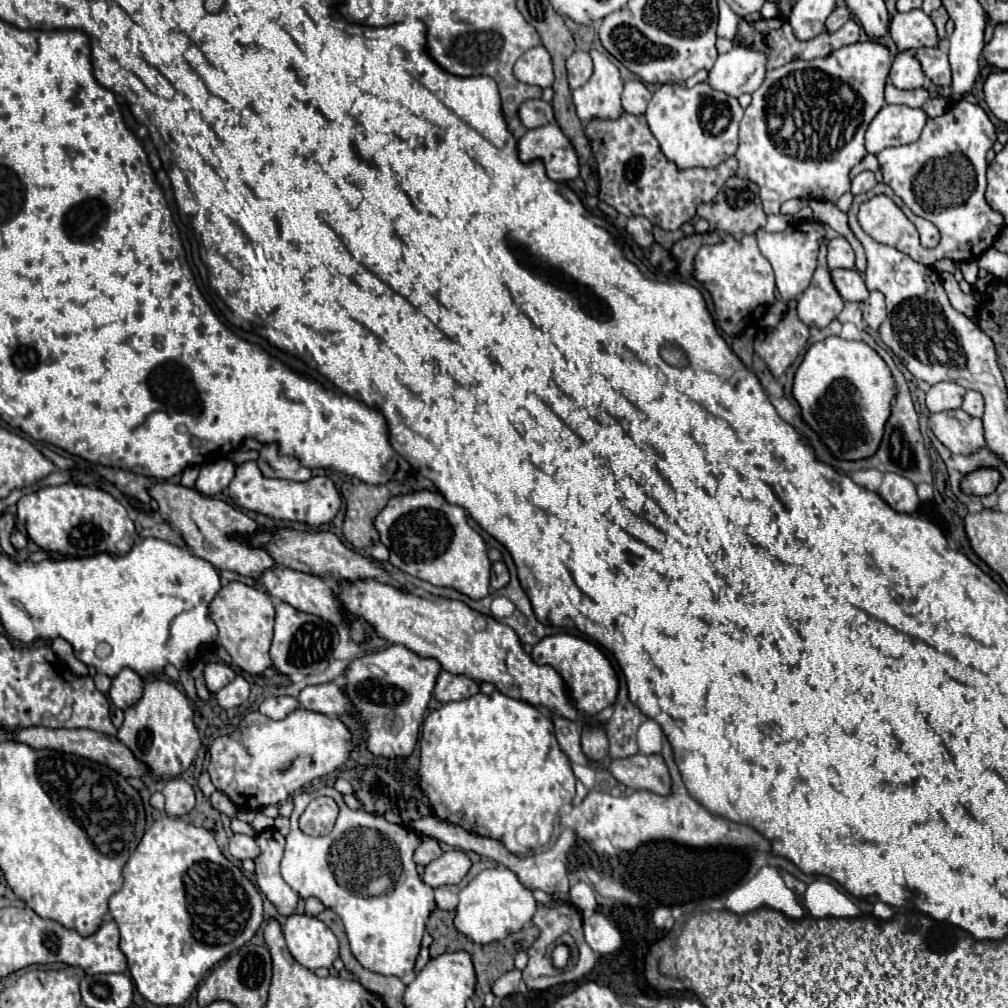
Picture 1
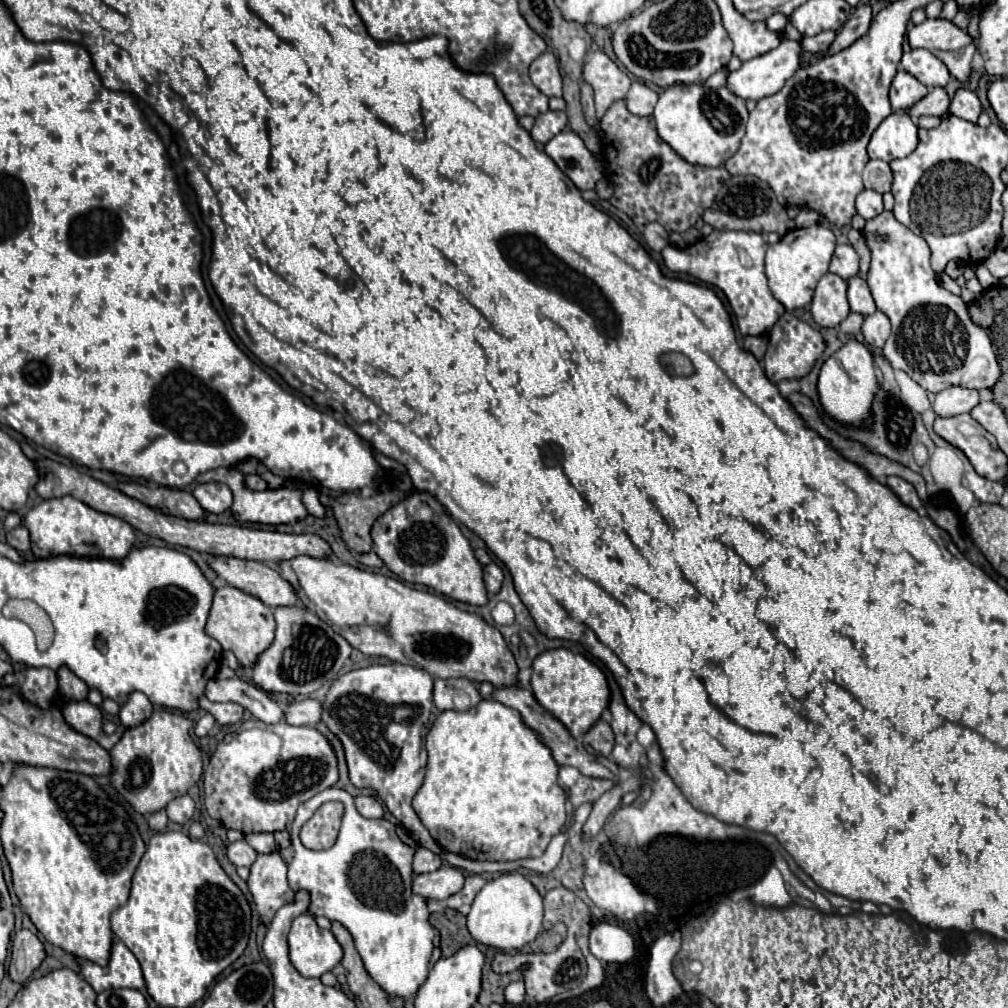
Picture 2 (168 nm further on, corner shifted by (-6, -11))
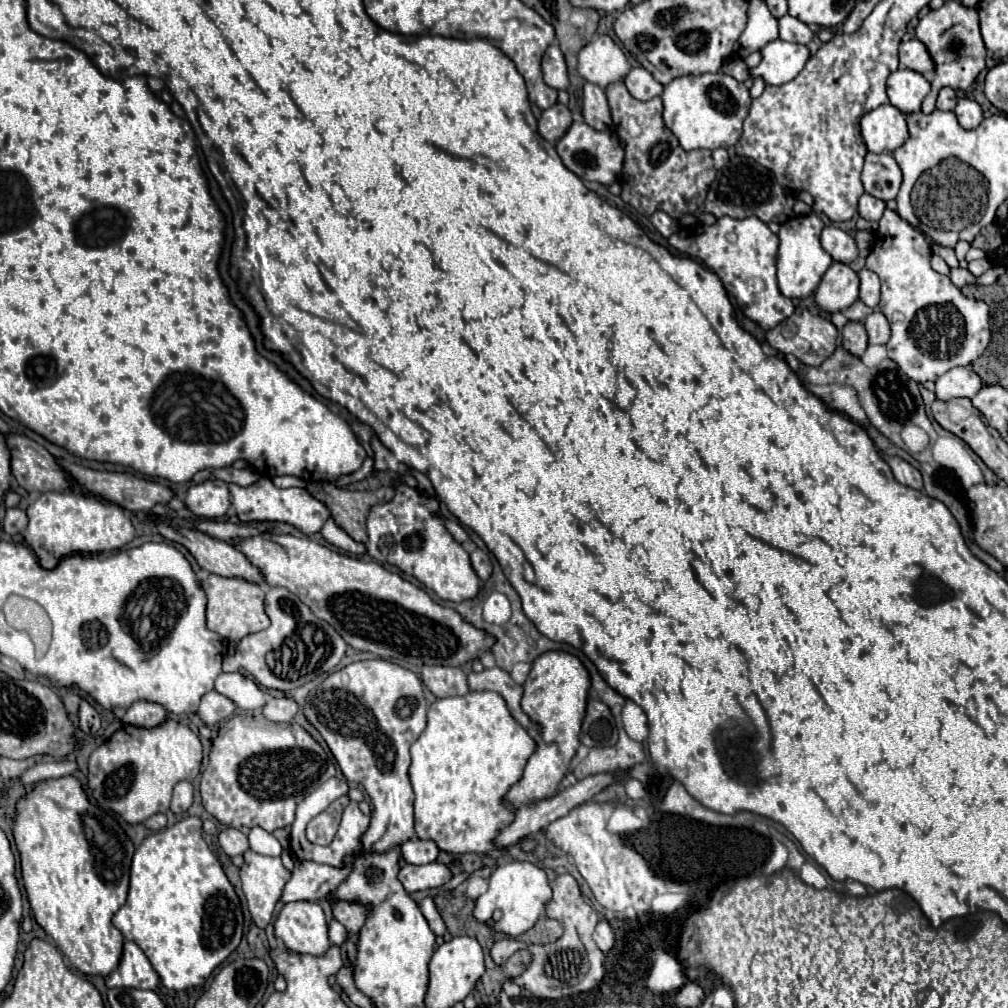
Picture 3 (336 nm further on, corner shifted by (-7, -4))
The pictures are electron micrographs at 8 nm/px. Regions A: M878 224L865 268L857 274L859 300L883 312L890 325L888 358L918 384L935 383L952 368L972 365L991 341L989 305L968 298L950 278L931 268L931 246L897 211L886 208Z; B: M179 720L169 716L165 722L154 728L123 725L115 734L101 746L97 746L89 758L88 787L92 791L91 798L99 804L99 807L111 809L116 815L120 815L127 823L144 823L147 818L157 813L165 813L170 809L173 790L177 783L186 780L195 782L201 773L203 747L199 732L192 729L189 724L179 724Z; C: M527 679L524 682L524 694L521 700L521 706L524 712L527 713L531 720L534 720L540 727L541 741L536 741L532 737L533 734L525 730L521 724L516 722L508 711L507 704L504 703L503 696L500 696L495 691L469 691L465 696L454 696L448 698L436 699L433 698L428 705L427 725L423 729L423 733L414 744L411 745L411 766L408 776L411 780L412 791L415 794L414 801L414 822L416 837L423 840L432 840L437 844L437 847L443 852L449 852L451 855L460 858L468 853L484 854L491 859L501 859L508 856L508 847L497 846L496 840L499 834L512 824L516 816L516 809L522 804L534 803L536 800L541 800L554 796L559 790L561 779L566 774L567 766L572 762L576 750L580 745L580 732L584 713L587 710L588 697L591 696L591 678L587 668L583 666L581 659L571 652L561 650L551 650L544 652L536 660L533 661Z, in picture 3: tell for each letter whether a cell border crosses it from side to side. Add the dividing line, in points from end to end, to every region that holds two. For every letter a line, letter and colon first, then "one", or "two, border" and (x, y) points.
A: two, border (865, 267), (870, 269), (879, 279), (878, 308)
B: one
C: two, border (538, 741), (524, 765), (522, 776), (505, 796), (516, 808)

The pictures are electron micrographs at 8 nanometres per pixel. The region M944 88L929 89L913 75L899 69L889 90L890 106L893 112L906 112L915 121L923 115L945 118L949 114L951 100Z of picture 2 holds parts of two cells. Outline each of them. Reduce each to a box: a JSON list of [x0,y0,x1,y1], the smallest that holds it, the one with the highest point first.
[[889,69,929,112],[906,87,950,121]]

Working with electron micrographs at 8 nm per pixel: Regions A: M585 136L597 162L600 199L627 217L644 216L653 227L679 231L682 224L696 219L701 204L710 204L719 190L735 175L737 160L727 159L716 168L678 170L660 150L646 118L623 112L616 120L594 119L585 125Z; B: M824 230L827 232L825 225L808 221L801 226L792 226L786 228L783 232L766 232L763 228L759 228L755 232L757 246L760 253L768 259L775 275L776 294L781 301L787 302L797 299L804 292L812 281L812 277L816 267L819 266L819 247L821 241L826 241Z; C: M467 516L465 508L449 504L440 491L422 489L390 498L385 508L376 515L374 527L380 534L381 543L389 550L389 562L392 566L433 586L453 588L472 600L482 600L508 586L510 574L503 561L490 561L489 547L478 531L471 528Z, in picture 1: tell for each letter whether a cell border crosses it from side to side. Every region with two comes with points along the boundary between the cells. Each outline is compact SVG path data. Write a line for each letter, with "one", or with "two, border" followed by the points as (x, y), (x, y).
A: one
B: one
C: two, border (493, 562), (491, 564), (489, 582), (492, 592)

